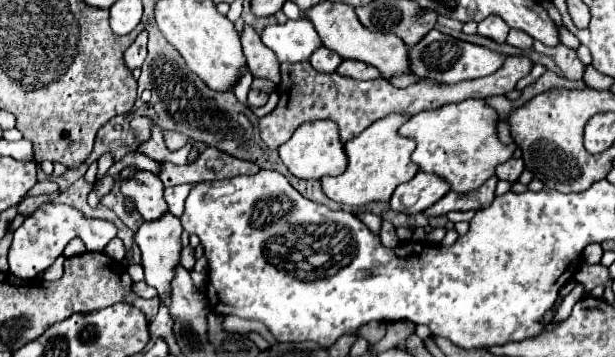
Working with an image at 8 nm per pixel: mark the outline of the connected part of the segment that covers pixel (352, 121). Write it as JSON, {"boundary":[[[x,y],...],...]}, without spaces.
{"boundary":[[[507,57],[505,63],[487,77],[461,81],[455,85],[433,85],[427,81],[413,83],[405,89],[397,89],[389,85],[385,79],[371,79],[371,81],[355,81],[349,77],[339,77],[339,73],[319,73],[311,67],[309,61],[301,63],[281,63],[281,83],[277,87],[279,105],[259,119],[261,139],[269,149],[279,149],[279,145],[287,143],[295,129],[307,121],[315,119],[331,119],[339,125],[341,141],[347,143],[349,139],[357,137],[377,119],[387,117],[389,113],[421,113],[427,109],[439,109],[449,103],[459,103],[463,99],[485,99],[491,95],[505,95],[507,91],[515,89],[515,83],[531,71],[533,63],[527,57]]]}

